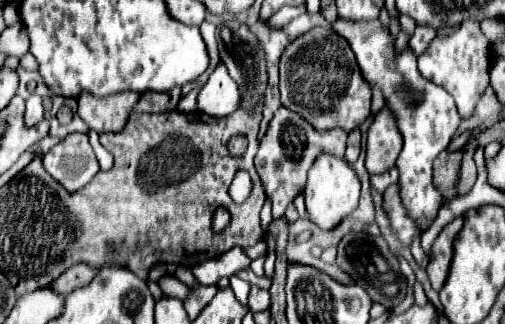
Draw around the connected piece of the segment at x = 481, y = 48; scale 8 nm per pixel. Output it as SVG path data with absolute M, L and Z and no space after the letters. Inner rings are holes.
M465 21L455 33L435 37L431 45L419 55L419 73L429 81L441 85L455 97L459 115L465 119L473 113L479 95L485 91L489 83L489 39L483 35L477 21Z

